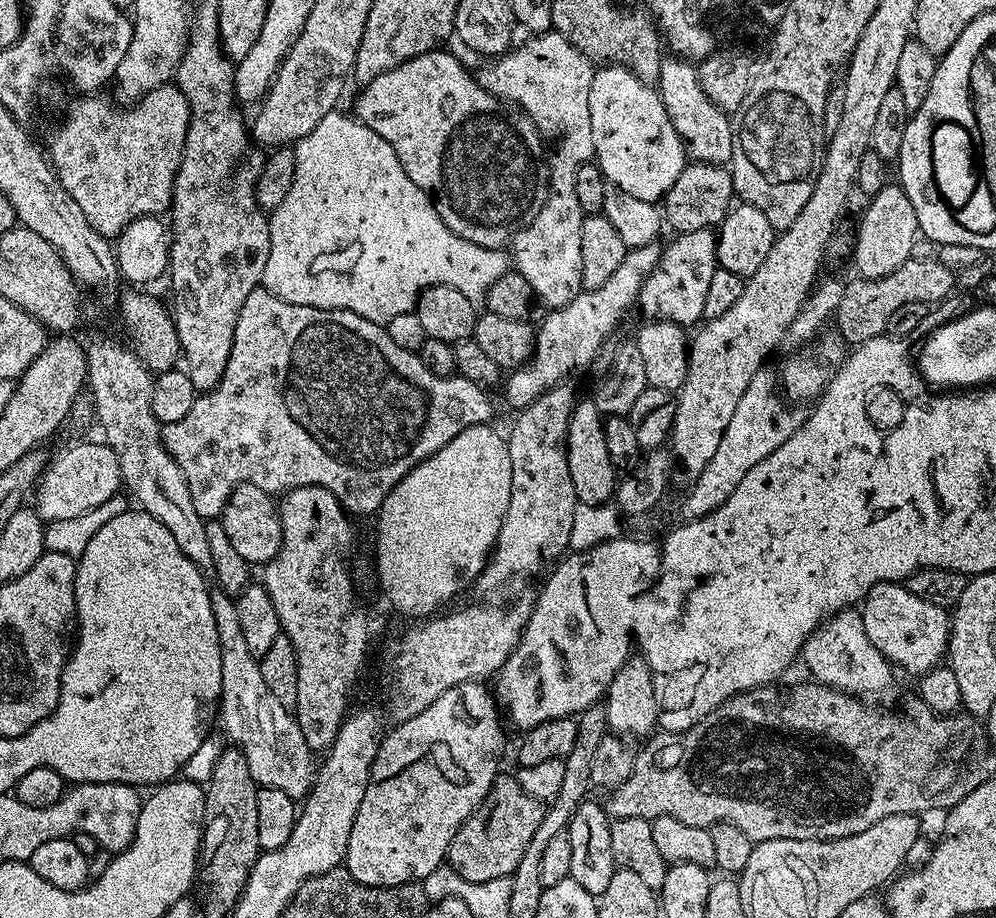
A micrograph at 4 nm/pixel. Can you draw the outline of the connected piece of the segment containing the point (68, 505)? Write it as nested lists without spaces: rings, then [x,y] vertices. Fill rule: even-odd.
[[[103,442],[76,444],[73,448],[66,449],[53,464],[51,461],[45,467],[34,488],[34,493],[36,492],[34,511],[45,522],[78,518],[78,514],[86,514],[86,510],[102,506],[102,502],[117,495],[121,488],[120,467],[114,450],[110,450]]]

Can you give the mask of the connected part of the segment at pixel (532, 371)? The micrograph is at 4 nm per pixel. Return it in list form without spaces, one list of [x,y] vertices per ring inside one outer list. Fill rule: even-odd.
[[[653,242],[651,244],[647,244],[646,246],[642,246],[641,248],[629,248],[628,253],[626,254],[626,258],[622,258],[622,263],[618,265],[618,270],[614,270],[614,274],[611,275],[609,279],[602,286],[598,286],[598,290],[581,290],[576,297],[570,302],[566,302],[566,306],[562,306],[561,308],[551,309],[547,313],[548,317],[545,318],[544,321],[541,322],[540,328],[535,329],[536,334],[536,343],[532,345],[532,357],[527,360],[524,364],[521,364],[518,368],[513,368],[511,371],[507,373],[506,382],[508,378],[508,404],[512,408],[516,408],[515,410],[523,410],[529,408],[534,401],[541,396],[546,390],[550,390],[558,383],[561,383],[565,378],[568,378],[568,375],[571,374],[575,368],[584,368],[588,363],[591,362],[592,359],[595,358],[596,354],[599,352],[600,347],[603,346],[604,342],[607,340],[608,335],[611,334],[612,330],[619,324],[620,319],[623,318],[624,315],[628,312],[628,307],[635,305],[637,303],[637,296],[639,294],[639,290],[642,288],[642,284],[646,282],[646,278],[656,266],[656,263],[659,262],[660,254],[662,248],[659,243]]]

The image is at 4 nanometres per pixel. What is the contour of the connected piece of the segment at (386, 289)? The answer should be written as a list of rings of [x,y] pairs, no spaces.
[[[333,110],[310,130],[302,139],[296,141],[294,145],[296,157],[294,158],[294,182],[290,182],[290,194],[282,198],[282,206],[271,209],[268,229],[270,230],[270,254],[266,258],[264,267],[264,278],[262,286],[270,294],[282,298],[291,304],[298,306],[312,306],[313,308],[337,308],[338,310],[350,310],[362,318],[366,318],[375,324],[387,325],[390,318],[398,314],[406,314],[413,311],[416,300],[420,297],[423,288],[429,288],[435,284],[442,286],[454,286],[454,290],[462,290],[466,298],[474,302],[479,301],[490,286],[502,278],[502,274],[510,271],[510,256],[507,251],[487,248],[486,246],[474,246],[474,242],[466,242],[458,238],[438,218],[434,210],[432,200],[410,178],[406,178],[406,170],[402,170],[402,162],[398,162],[398,154],[394,154],[394,146],[386,142],[386,138],[378,138],[370,126],[366,126],[361,120],[356,119],[355,115],[348,114],[343,116],[340,110]]]

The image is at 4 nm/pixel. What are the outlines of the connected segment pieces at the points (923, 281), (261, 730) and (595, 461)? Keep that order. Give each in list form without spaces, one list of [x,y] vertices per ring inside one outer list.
[[[938,258],[907,260],[902,262],[902,266],[898,266],[898,270],[877,280],[855,279],[852,281],[849,279],[845,283],[842,300],[838,302],[834,313],[834,325],[836,324],[837,328],[835,331],[839,339],[852,346],[866,342],[875,336],[885,335],[894,310],[906,306],[906,302],[922,302],[935,306],[939,300],[944,300],[951,294],[952,284],[954,288],[954,273]]]
[[[219,590],[213,591],[211,598],[214,626],[218,630],[218,642],[222,650],[222,690],[218,701],[218,720],[224,723],[223,735],[239,747],[257,786],[282,790],[282,794],[290,794],[292,800],[299,801],[307,796],[312,786],[313,753],[306,738],[302,738],[302,730],[298,730],[295,715],[283,708],[278,698],[270,694],[270,690],[266,690],[259,659],[252,656],[250,650],[246,650],[246,641],[242,639],[235,599]]]
[[[591,398],[577,399],[572,405],[568,433],[564,439],[566,462],[570,470],[570,482],[574,482],[574,494],[581,504],[606,504],[613,499],[618,483],[618,469],[610,462],[606,451],[605,417]]]

